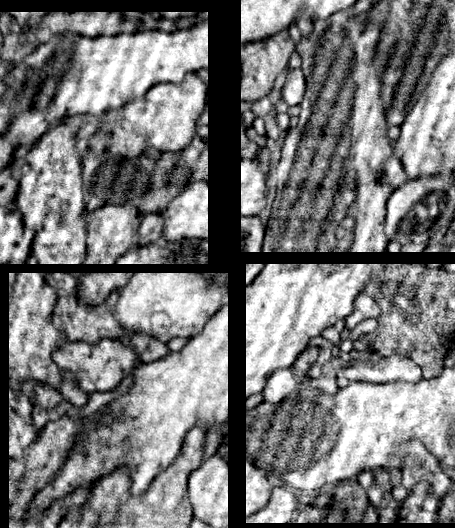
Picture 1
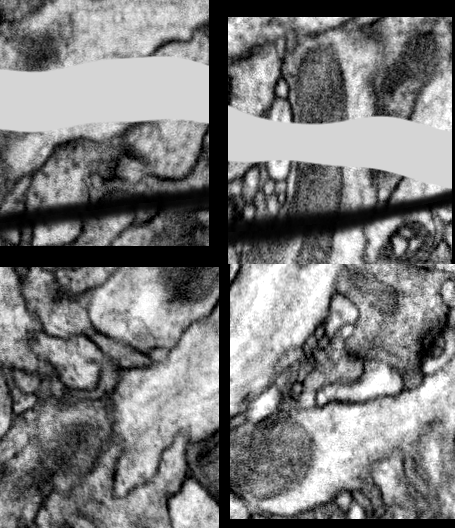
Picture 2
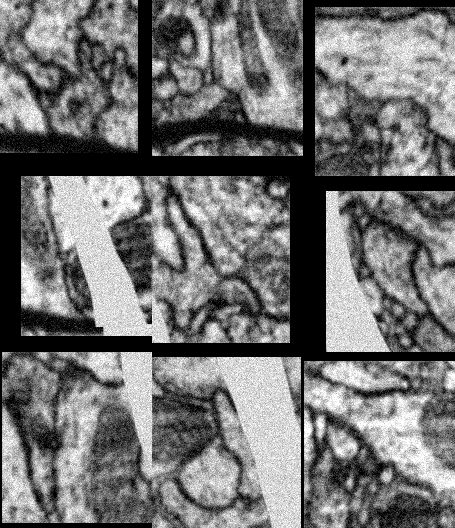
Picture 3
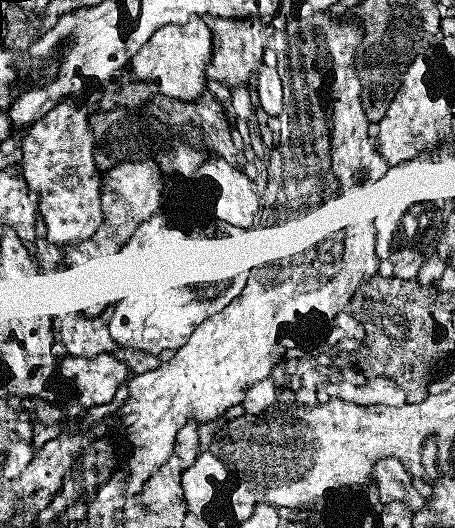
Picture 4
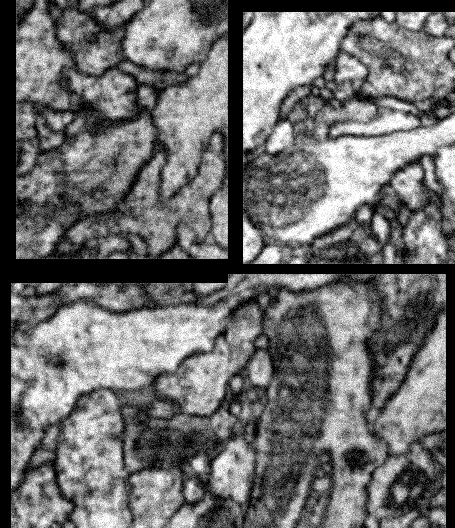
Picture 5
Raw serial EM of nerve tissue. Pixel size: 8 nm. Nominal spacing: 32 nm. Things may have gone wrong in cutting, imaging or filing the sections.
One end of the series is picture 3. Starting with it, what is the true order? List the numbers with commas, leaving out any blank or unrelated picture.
3, 5, 2, 4, 1

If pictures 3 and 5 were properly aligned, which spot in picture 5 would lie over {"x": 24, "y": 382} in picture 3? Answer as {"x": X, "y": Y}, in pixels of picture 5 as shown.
{"x": 425, "y": 278}

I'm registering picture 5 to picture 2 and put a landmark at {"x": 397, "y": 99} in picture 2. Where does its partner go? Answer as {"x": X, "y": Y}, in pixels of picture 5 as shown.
{"x": 391, "y": 362}

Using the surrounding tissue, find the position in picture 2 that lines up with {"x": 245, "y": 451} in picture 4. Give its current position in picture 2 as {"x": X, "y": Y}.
{"x": 241, "y": 463}

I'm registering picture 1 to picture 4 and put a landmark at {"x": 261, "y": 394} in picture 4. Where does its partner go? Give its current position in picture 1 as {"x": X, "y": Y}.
{"x": 282, "y": 381}

